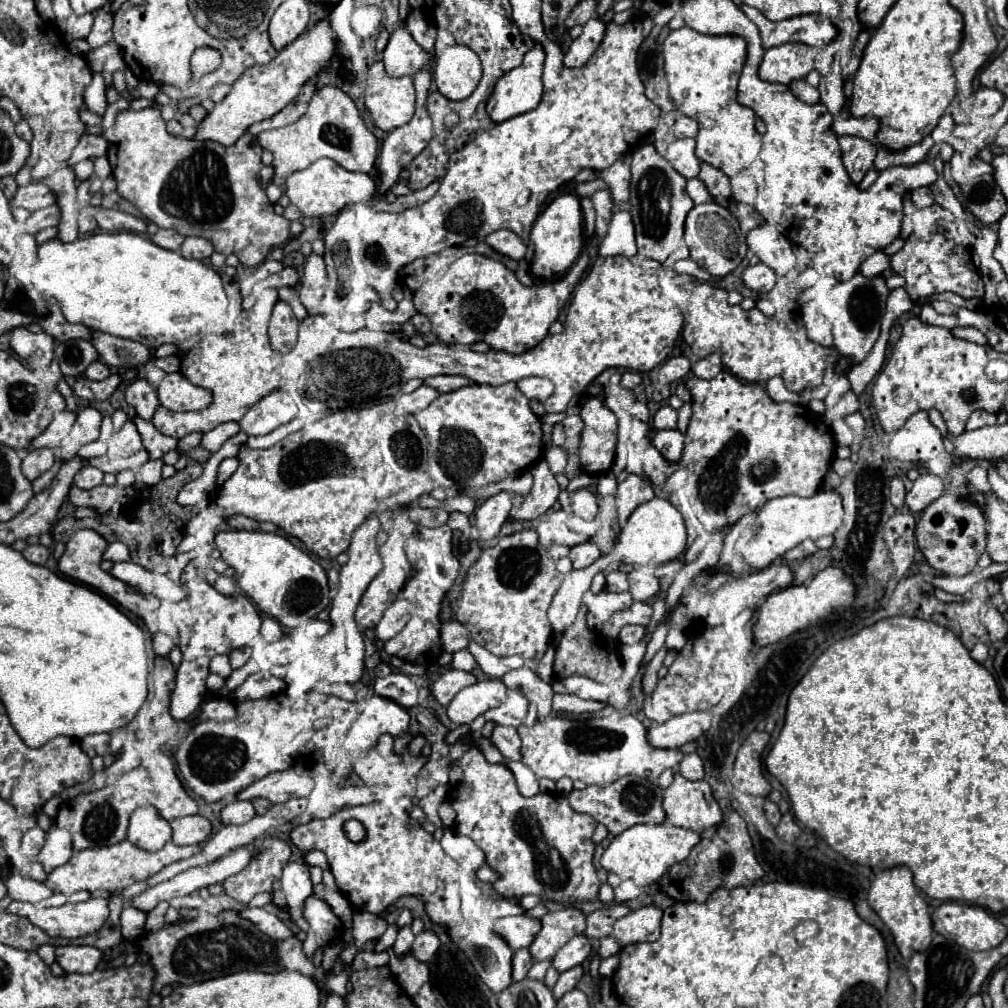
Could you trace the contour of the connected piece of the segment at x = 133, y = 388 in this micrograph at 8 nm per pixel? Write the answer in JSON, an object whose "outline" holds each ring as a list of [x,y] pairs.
{"outline":[[[135,379],[125,391],[125,401],[131,403],[137,415],[141,415],[143,419],[151,419],[155,409],[159,407],[157,391],[147,379]]]}

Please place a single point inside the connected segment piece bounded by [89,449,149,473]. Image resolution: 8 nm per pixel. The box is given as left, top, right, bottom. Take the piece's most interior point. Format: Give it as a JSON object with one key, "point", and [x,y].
{"point":[107,465]}

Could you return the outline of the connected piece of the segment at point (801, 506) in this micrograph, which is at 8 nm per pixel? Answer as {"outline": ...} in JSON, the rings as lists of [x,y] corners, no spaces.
{"outline":[[[817,491],[811,497],[797,497],[797,495],[787,495],[787,497],[777,497],[767,501],[759,513],[757,513],[757,521],[761,521],[753,543],[751,545],[737,545],[737,553],[741,553],[745,557],[745,563],[753,569],[765,569],[767,565],[771,565],[773,561],[777,561],[777,557],[781,557],[783,553],[787,553],[789,549],[797,547],[799,543],[803,543],[805,539],[819,539],[823,535],[833,535],[841,523],[843,523],[843,503],[841,503],[841,495],[835,491]]]}

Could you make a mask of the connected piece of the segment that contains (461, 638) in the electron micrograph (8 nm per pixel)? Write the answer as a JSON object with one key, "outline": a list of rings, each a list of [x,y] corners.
{"outline":[[[447,621],[441,625],[441,643],[443,649],[449,653],[455,653],[459,649],[465,649],[469,643],[469,631],[459,621]]]}

